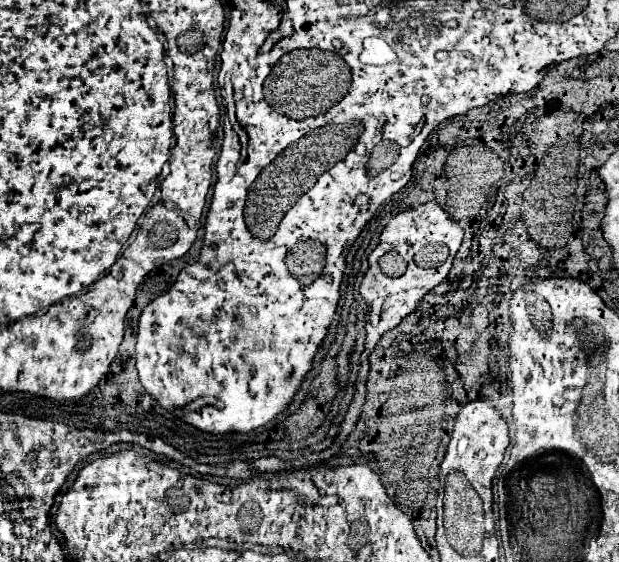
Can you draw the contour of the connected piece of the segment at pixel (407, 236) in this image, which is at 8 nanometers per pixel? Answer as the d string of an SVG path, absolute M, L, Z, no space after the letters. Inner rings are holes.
M434 201L424 203L416 209L408 209L400 215L396 215L386 229L382 231L380 237L380 245L372 251L370 255L370 269L364 275L362 287L360 287L360 295L364 299L386 299L382 305L382 317L380 317L380 325L378 327L367 327L366 349L362 353L362 367L358 373L358 391L362 393L362 403L366 401L366 377L370 371L370 363L368 363L368 355L372 353L372 349L376 347L376 343L380 341L380 337L388 331L392 331L396 325L402 323L402 319L410 313L414 313L418 309L418 303L424 299L426 293L430 293L430 289L434 289L440 281L446 279L452 261L460 249L464 237L464 229L452 221L448 217L448 213ZM432 247L448 247L448 257L446 261L434 265L434 267L418 267L414 257L418 253L422 255L438 255ZM394 267L406 267L406 271L402 273L402 269L394 269Z

